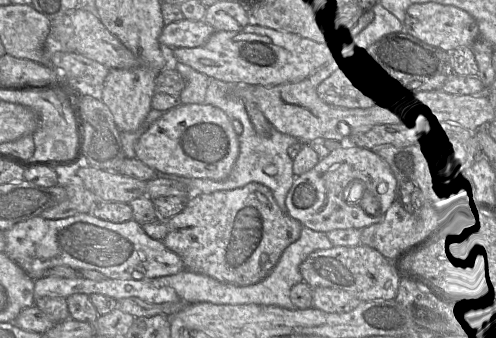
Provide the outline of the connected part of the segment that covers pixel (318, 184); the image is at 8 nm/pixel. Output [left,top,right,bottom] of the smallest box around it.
[285,147,397,233]

